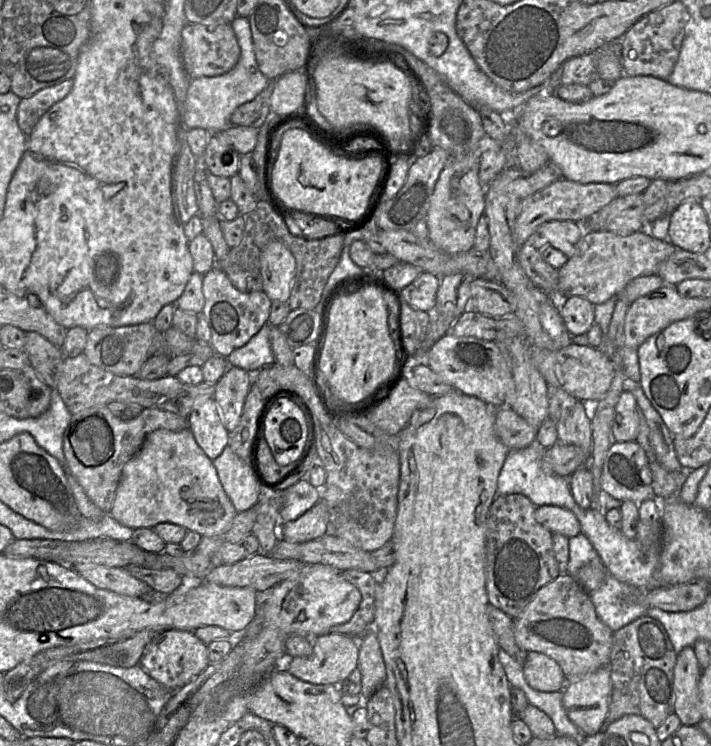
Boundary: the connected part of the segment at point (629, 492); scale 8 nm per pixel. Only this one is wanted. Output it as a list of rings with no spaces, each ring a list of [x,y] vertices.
[[[636,441],[612,442],[603,462],[601,489],[616,500],[630,500],[636,504],[654,498],[649,460]]]

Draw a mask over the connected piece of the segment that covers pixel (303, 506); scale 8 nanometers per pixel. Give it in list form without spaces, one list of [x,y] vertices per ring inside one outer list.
[[[302,479],[284,491],[284,504],[279,511],[282,522],[294,521],[321,500],[321,490]]]

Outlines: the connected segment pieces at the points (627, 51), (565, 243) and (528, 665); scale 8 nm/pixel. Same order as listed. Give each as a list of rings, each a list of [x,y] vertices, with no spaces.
[[[676,1],[638,20],[621,38],[621,61],[627,76],[653,76],[662,80],[672,73],[678,60],[689,19],[686,6]]]
[[[556,220],[540,225],[528,242],[538,250],[545,246],[552,246],[564,253],[569,259],[575,254],[583,233],[584,229],[579,223]]]
[[[528,652],[523,663],[524,678],[528,685],[540,692],[562,691],[566,679],[559,664],[540,652]]]

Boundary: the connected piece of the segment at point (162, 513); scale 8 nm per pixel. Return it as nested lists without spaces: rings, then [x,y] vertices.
[[[187,428],[178,432],[159,429],[147,435],[139,451],[134,455],[132,459],[130,459],[126,463],[122,470],[122,475],[116,491],[113,507],[109,514],[112,516],[113,519],[115,519],[120,524],[132,529],[153,528],[159,523],[172,523],[182,526],[186,528],[188,531],[197,532],[202,537],[213,537],[220,536],[223,533],[225,533],[230,528],[232,521],[234,517],[237,515],[237,513],[238,512],[236,511],[235,507],[233,506],[232,502],[230,501],[222,487],[216,468],[213,465],[213,461],[206,456],[204,451],[199,447],[199,445],[195,441],[190,429]]]

